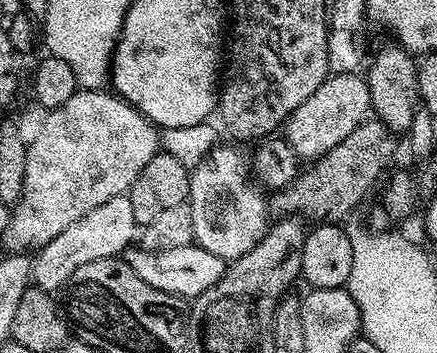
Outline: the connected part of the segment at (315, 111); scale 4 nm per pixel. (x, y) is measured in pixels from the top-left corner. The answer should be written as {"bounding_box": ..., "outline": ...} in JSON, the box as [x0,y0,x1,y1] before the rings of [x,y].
{"bounding_box":[284,71,371,161],"outline":[[[353,71],[331,74],[320,89],[316,89],[316,93],[312,93],[312,97],[308,97],[308,101],[304,101],[304,105],[300,105],[300,109],[293,111],[286,120],[284,138],[299,160],[313,161],[324,157],[328,149],[336,149],[336,145],[340,145],[356,125],[363,123],[371,111],[370,84],[361,74]]]}

